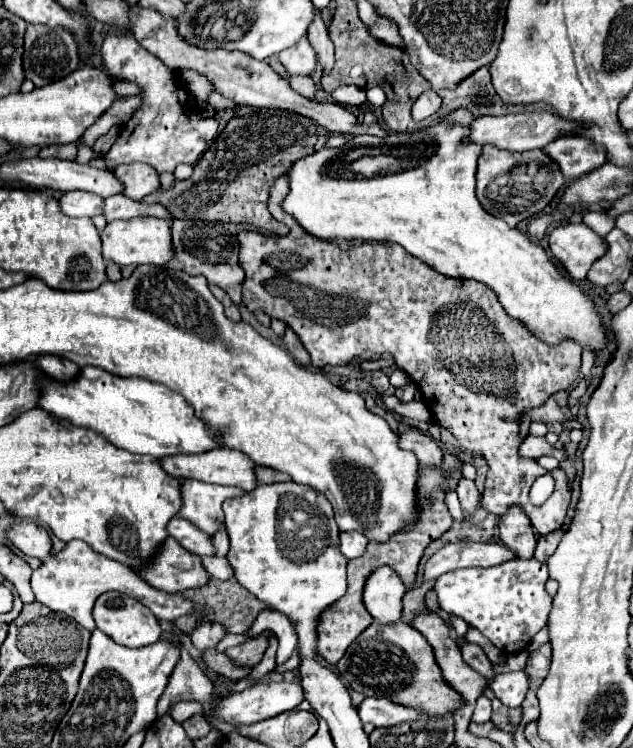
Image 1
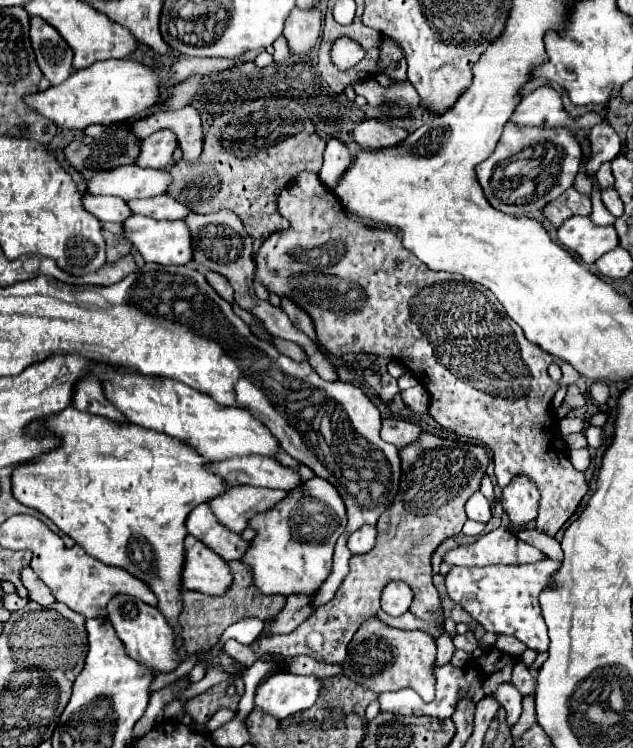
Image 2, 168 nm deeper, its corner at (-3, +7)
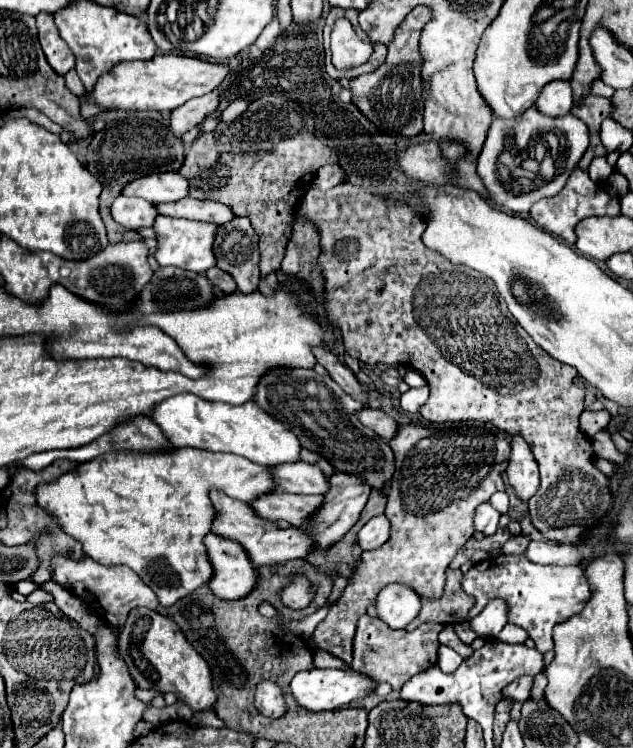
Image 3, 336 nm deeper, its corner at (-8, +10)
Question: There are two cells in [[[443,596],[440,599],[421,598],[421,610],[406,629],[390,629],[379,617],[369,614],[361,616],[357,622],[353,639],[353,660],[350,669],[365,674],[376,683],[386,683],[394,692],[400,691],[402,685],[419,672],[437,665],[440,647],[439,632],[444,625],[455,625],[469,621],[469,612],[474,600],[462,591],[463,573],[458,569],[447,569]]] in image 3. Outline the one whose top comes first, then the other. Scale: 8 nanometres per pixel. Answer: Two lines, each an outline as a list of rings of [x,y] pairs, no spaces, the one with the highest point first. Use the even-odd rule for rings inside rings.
[[[447,569],[443,596],[440,599],[421,598],[421,610],[406,629],[415,630],[426,622],[437,622],[441,625],[455,625],[469,621],[469,612],[474,600],[462,591],[463,573],[458,569]]]
[[[364,614],[357,622],[350,669],[365,674],[376,683],[389,684],[394,692],[398,692],[410,678],[437,665],[440,647],[438,635],[442,629],[444,629],[444,625],[437,622],[426,622],[418,625],[415,630],[394,630],[390,629],[390,626],[385,624],[381,618]]]

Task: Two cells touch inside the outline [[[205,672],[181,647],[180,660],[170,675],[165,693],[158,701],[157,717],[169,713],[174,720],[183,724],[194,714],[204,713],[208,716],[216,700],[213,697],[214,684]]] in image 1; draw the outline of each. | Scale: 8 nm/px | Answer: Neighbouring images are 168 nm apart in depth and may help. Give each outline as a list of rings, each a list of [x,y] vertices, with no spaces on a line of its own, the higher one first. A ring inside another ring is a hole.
[[[181,647],[180,660],[170,675],[165,693],[162,693],[158,701],[157,717],[169,713],[174,703],[189,699],[202,701],[205,705],[203,713],[208,716],[216,700],[213,697],[214,684],[205,672],[206,670],[191,658],[190,653]]]
[[[194,699],[184,700],[176,702],[173,704],[173,707],[169,709],[169,715],[173,717],[174,720],[179,721],[180,724],[183,724],[194,716],[194,714],[203,713],[205,705],[202,701],[196,701]]]

